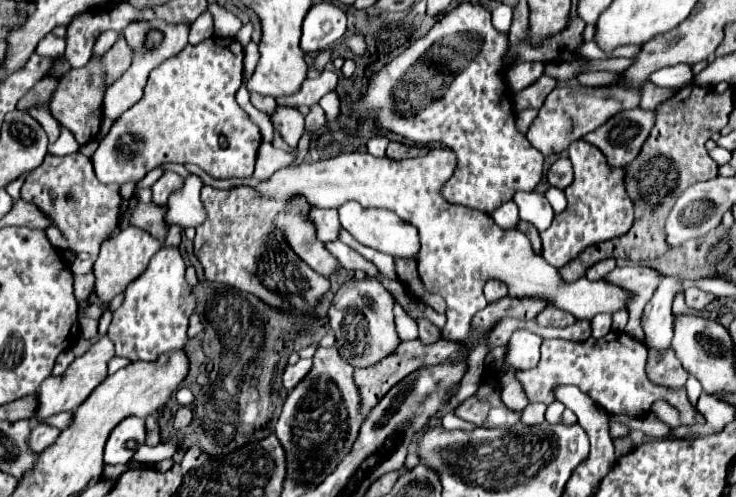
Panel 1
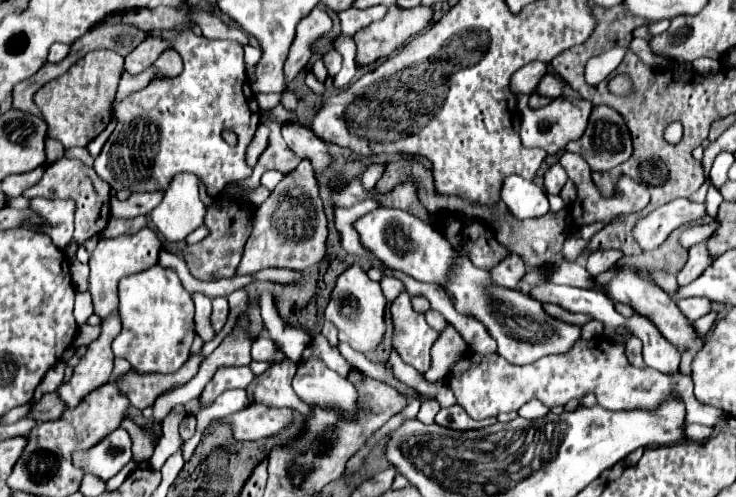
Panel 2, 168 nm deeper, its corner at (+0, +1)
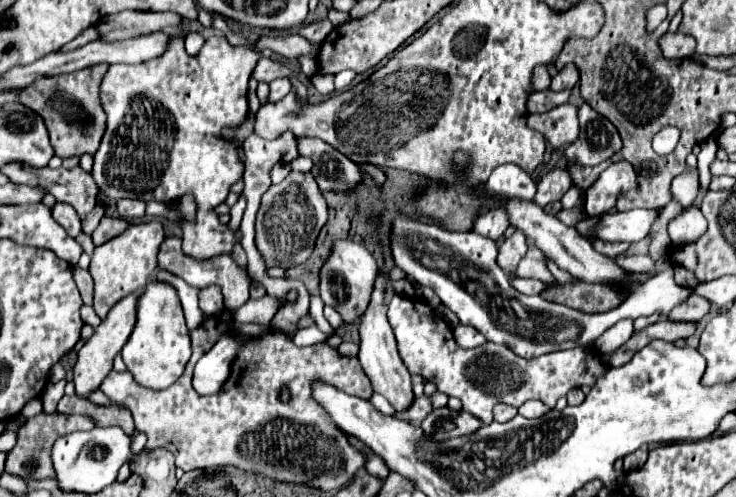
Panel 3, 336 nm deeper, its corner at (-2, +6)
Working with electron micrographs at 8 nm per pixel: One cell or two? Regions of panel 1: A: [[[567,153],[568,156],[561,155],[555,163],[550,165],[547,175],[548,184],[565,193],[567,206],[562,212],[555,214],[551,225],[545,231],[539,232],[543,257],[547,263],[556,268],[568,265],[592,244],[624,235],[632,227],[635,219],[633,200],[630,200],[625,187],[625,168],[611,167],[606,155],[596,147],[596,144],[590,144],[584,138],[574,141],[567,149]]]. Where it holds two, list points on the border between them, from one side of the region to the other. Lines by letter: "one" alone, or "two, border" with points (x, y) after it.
A: two, border (568, 155), (572, 167), (572, 179), (562, 189)

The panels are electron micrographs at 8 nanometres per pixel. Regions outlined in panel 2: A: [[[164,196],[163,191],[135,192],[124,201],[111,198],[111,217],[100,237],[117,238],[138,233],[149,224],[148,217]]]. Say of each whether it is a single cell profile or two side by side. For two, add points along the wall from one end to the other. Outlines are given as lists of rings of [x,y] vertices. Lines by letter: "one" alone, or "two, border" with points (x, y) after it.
A: two, border (111, 217), (131, 218), (144, 215), (147, 218)

